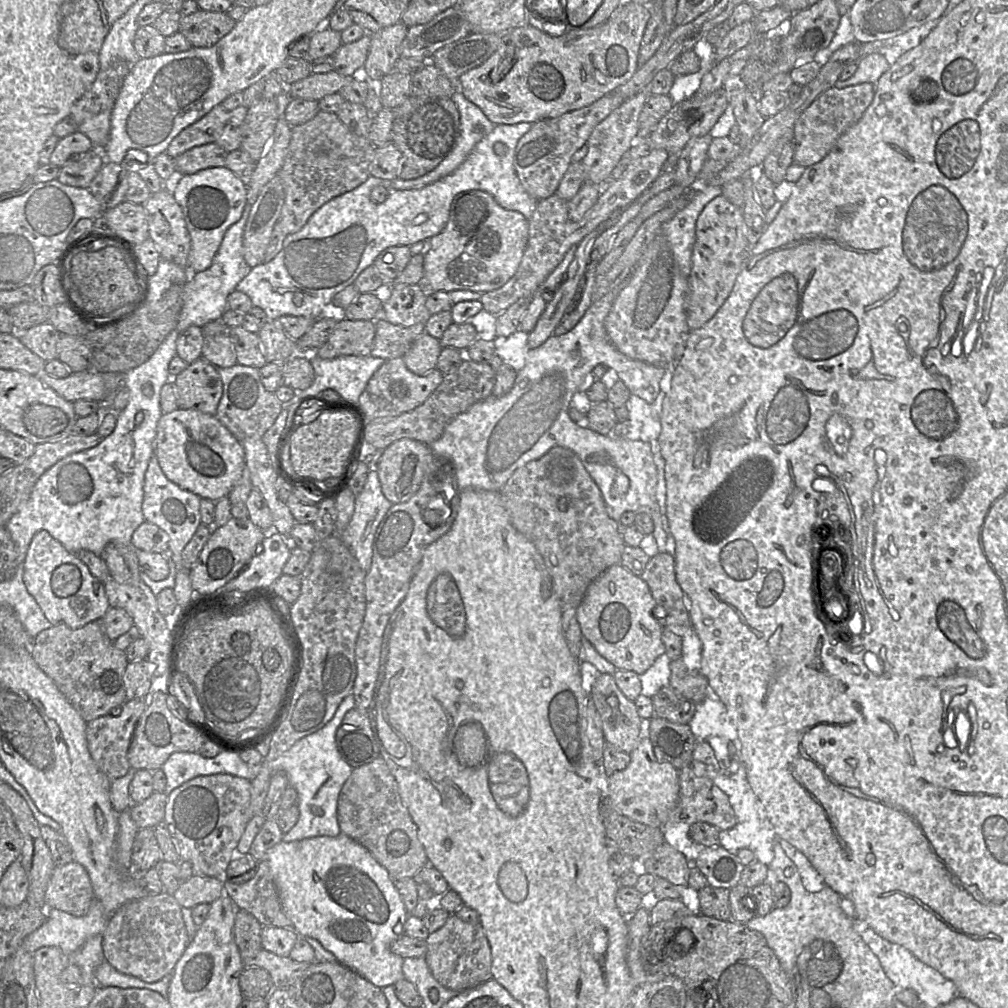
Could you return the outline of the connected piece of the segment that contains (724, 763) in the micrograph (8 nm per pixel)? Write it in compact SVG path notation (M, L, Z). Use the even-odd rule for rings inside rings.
M715 695L695 704L695 713L688 726L697 742L709 742L721 768L728 769L731 765L728 744L738 738L738 733L726 706Z

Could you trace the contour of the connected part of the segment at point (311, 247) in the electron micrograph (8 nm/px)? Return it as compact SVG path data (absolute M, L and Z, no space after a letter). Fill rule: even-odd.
M527 122L495 125L454 172L420 189L395 190L392 188L392 180L370 176L355 189L329 200L316 210L301 230L286 236L281 251L272 260L252 267L250 273L238 283L236 290L248 295L253 305L262 308L271 320L277 320L284 315L304 316L316 320L331 312L335 294L352 285L364 269L373 265L376 257L384 249L399 245L411 246L439 234L448 222L453 198L459 193L472 190L485 191L503 208L519 212L529 220L538 200L522 187L513 160L519 139L530 130L531 126L532 124ZM496 144L502 144L506 148L504 155L496 153ZM376 186L389 189L389 196L383 203L371 200L371 191Z

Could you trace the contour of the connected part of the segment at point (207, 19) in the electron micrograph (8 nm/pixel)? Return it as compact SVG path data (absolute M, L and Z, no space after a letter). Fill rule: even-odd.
M199 9L182 15L179 32L194 47L211 47L227 35L235 26L236 21L226 12L212 12Z

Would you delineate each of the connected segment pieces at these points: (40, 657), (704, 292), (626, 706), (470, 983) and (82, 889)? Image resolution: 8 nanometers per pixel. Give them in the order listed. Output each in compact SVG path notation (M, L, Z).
M100 619L78 629L59 624L42 630L33 638L31 655L86 722L110 714L127 700L123 675L129 661L106 636Z
M719 195L703 208L696 222L696 241L689 277L687 324L690 330L705 325L729 297L748 256L748 230L740 208Z
M605 673L590 686L589 697L600 716L605 741L630 754L642 739L642 719L635 704L620 691L614 677Z
M452 913L449 915L447 921L441 928L429 933L425 941L427 943L425 961L433 977L442 986L457 992L463 992L492 979L491 950L485 932L480 923L470 924L461 920L455 913Z
M72 860L56 865L45 891L45 903L74 916L84 916L94 898L93 887L86 869Z

